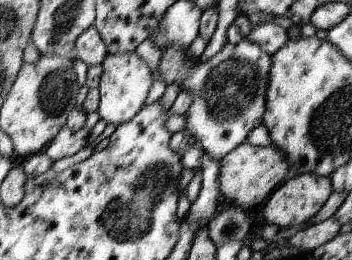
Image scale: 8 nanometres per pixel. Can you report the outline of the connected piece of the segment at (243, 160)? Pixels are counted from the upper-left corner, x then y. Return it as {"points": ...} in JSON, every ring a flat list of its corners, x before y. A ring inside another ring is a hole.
{"points":[[244,143,232,150,223,160,220,168,220,192,224,198,230,199,232,204,247,211,264,204,291,175,288,156,275,145,260,147]]}

